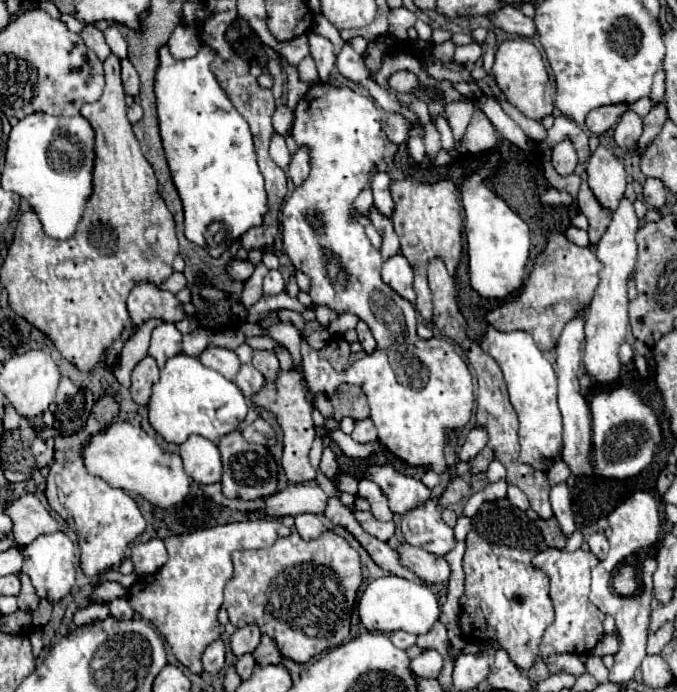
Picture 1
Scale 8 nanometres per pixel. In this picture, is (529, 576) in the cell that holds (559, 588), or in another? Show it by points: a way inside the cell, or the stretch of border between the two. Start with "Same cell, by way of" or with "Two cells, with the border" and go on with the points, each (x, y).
Two cells, with the border (542, 640), (546, 628), (554, 621), (555, 608), (549, 595), (550, 579), (544, 571), (532, 566), (532, 560), (536, 554), (548, 548), (564, 549)

